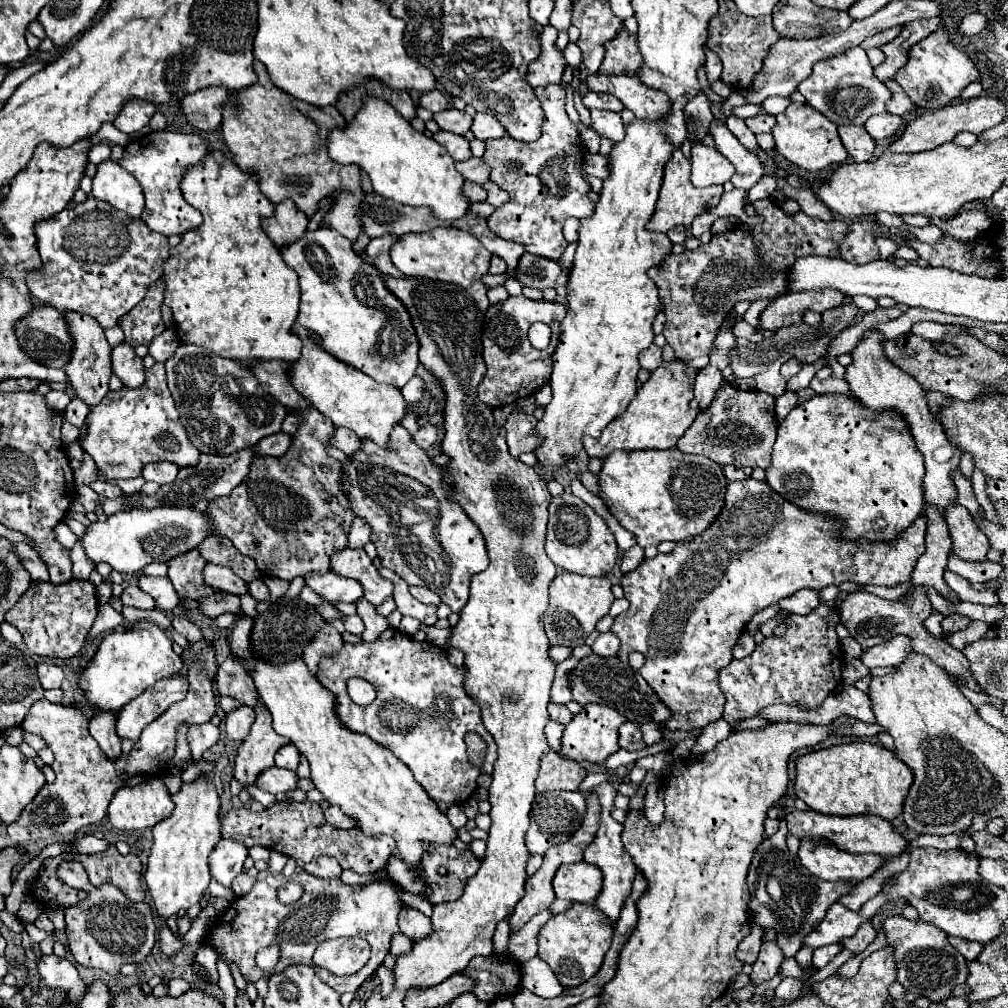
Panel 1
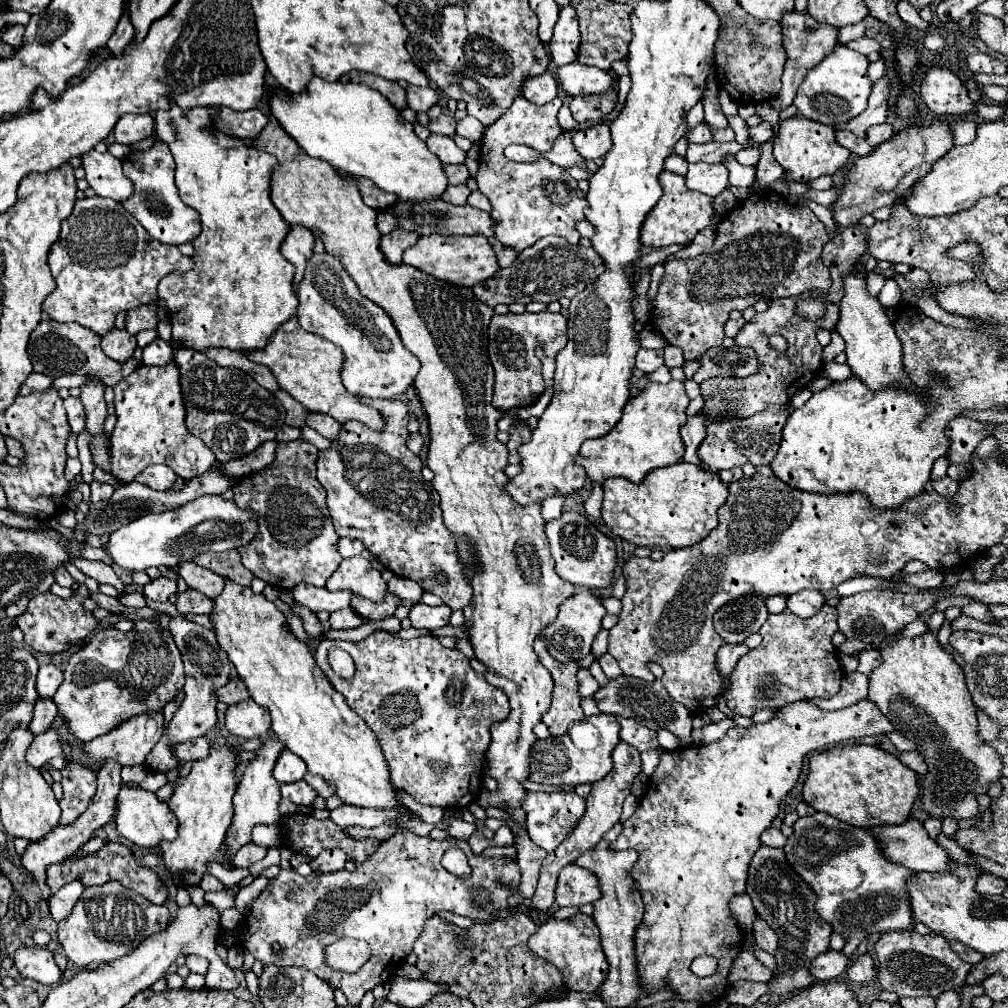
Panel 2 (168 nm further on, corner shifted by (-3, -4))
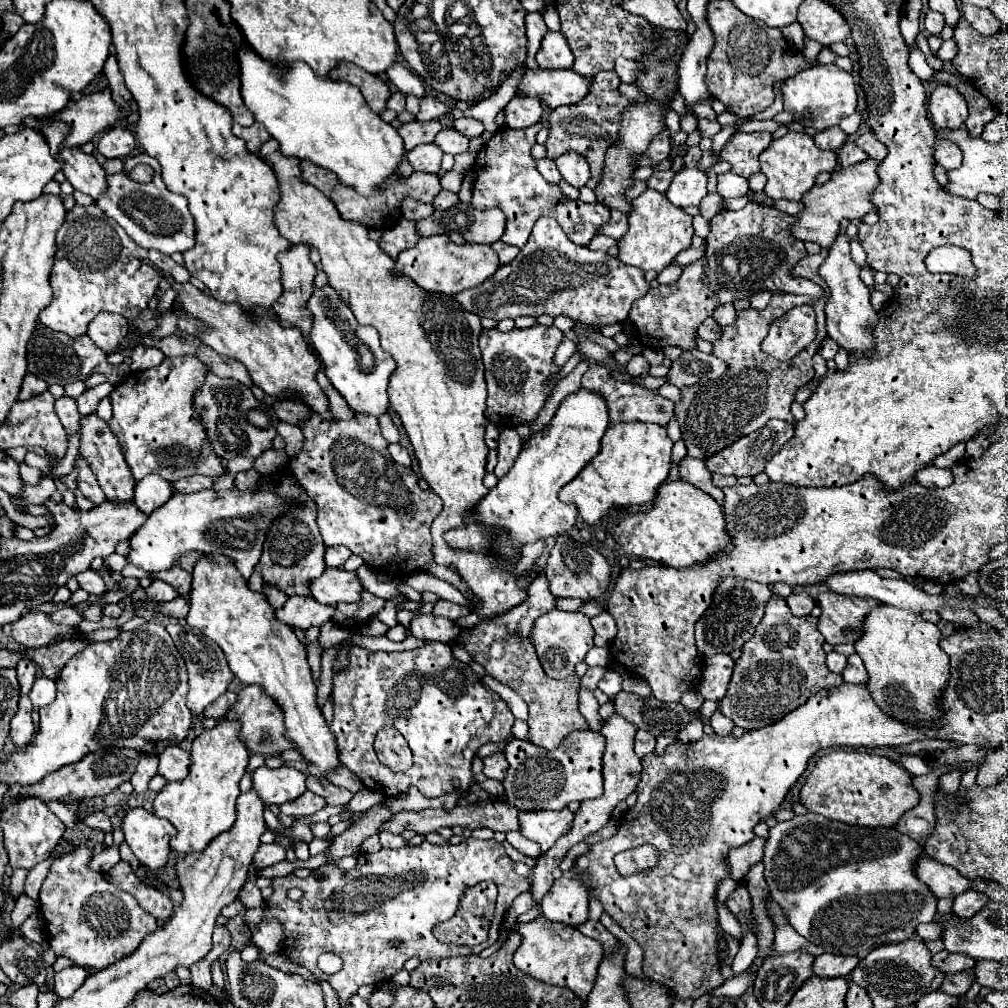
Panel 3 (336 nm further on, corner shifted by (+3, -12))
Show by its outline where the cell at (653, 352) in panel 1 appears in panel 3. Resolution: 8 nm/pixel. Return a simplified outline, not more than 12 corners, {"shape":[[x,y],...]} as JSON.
{"shape":[[642,354],[626,364],[626,372],[634,378],[648,374],[648,362]]}

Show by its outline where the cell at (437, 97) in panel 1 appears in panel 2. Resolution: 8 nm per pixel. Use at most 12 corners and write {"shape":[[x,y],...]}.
{"shape":[[408,86],[408,108],[428,112],[438,104],[438,92]]}

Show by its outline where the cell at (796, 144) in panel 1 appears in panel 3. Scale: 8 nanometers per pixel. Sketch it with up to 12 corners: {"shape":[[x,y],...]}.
{"shape":[[804,132],[772,140],[760,172],[772,200],[800,200],[838,164]]}

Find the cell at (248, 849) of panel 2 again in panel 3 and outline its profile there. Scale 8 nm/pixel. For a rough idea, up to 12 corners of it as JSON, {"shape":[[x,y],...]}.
{"shape":[[278,842],[260,844],[254,866],[266,868],[286,860]]}

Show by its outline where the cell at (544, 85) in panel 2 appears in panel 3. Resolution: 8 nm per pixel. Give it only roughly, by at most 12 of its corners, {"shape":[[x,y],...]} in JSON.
{"shape":[[514,96],[504,108],[504,126],[518,130],[536,124],[540,100]]}

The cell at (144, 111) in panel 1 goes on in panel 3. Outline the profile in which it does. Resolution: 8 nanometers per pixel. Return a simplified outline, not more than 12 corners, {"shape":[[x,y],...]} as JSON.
{"shape":[[110,128],[98,142],[104,158],[124,158],[136,150],[128,128]]}

